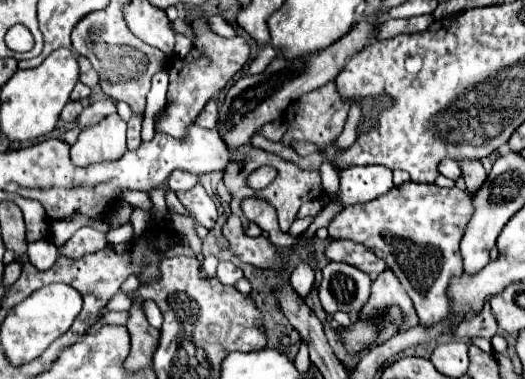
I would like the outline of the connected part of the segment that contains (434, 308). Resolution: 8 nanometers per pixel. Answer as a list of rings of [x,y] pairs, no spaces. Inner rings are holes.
[[[409,181],[369,203],[345,207],[331,221],[329,237],[357,241],[369,249],[379,247],[387,267],[397,275],[413,299],[421,323],[431,325],[449,315],[449,283],[451,277],[463,275],[459,241],[471,213],[473,205],[467,191]]]

